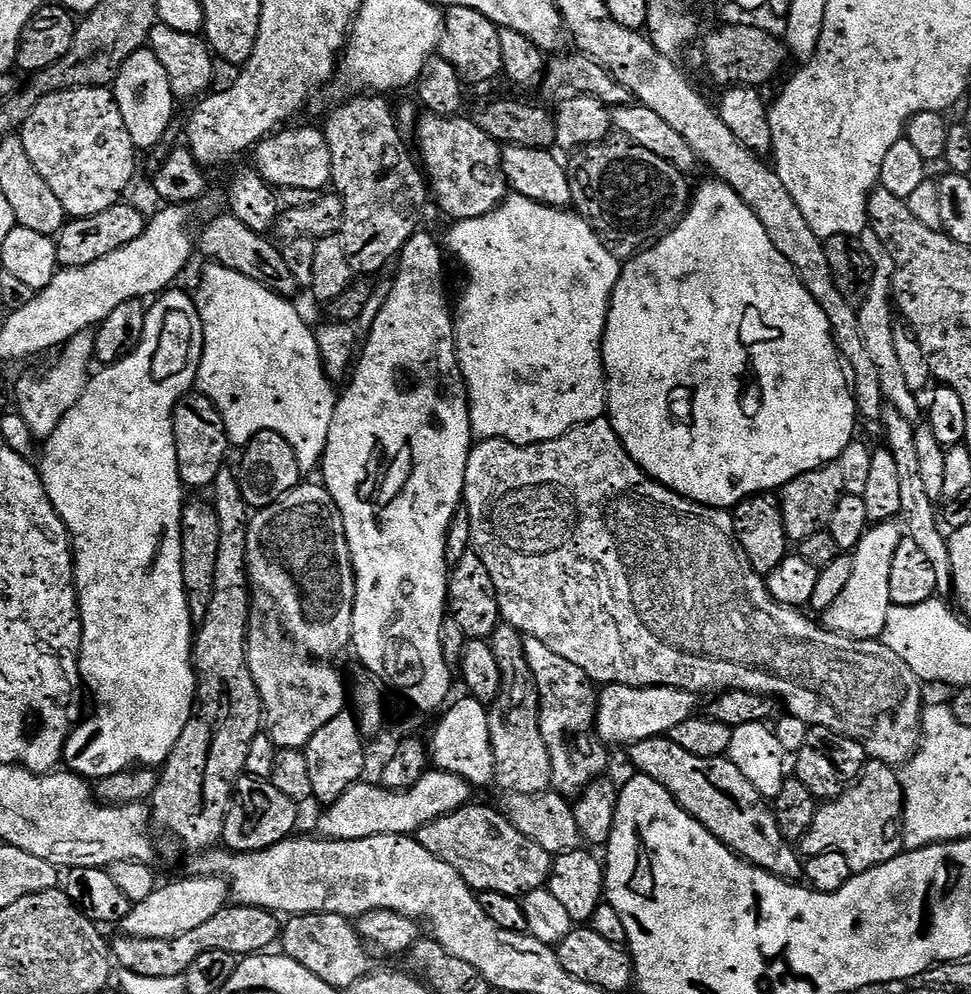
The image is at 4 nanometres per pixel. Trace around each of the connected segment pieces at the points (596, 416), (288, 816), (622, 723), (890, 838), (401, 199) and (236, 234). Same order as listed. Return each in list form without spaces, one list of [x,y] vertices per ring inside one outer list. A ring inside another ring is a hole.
[[[509,195],[504,203],[499,208],[494,209],[490,214],[486,214],[482,218],[457,220],[451,226],[453,228],[448,232],[448,244],[446,240],[447,251],[451,255],[453,252],[460,259],[461,266],[468,271],[468,289],[465,290],[464,297],[460,300],[460,305],[455,305],[454,323],[456,326],[456,353],[458,354],[458,362],[460,363],[460,372],[464,375],[464,383],[468,386],[468,409],[470,410],[473,437],[480,440],[505,440],[511,444],[541,444],[547,440],[556,440],[560,436],[565,436],[571,428],[576,428],[580,424],[601,419],[608,411],[608,373],[604,370],[604,331],[608,325],[608,307],[612,304],[612,292],[616,289],[616,283],[620,280],[621,261],[610,251],[608,245],[601,240],[600,235],[595,232],[591,224],[583,216],[572,210],[551,208],[545,204],[539,204],[525,196]]]
[[[245,774],[237,780],[236,790],[232,794],[232,805],[228,807],[224,823],[223,843],[235,853],[261,852],[289,839],[295,833],[292,831],[296,828],[296,808],[298,808],[297,801],[286,798],[286,794],[282,794],[282,790],[278,790],[278,786],[274,786],[271,779],[258,780],[255,776]]]
[[[606,684],[598,692],[595,733],[608,746],[631,746],[646,742],[646,738],[668,736],[674,726],[679,726],[694,715],[697,711],[696,700],[697,693],[670,686],[635,688],[625,684]]]
[[[872,762],[864,769],[864,775],[836,799],[821,803],[816,809],[816,817],[810,830],[799,841],[798,848],[805,857],[817,856],[823,852],[837,852],[850,862],[853,873],[869,872],[874,866],[882,866],[905,851],[902,831],[904,810],[904,788],[900,785],[897,769],[890,764]]]
[[[356,94],[351,97],[352,100],[349,102],[349,104],[344,104],[341,106],[340,109],[337,110],[336,113],[333,114],[332,116],[332,121],[329,122],[328,125],[323,125],[322,131],[324,134],[324,137],[328,140],[328,149],[330,150],[330,154],[332,155],[332,180],[334,181],[334,188],[336,184],[335,191],[339,193],[339,195],[342,197],[344,201],[344,231],[342,233],[344,237],[344,241],[346,242],[346,254],[350,258],[350,266],[352,267],[353,273],[360,274],[360,272],[380,272],[383,270],[384,267],[387,266],[388,263],[395,261],[397,257],[399,257],[400,252],[404,247],[406,246],[406,242],[418,229],[421,227],[420,222],[422,223],[422,217],[424,215],[424,210],[429,206],[430,204],[430,184],[429,181],[426,179],[425,173],[422,171],[421,165],[418,163],[417,157],[414,155],[412,157],[412,152],[410,149],[408,149],[408,144],[406,141],[404,141],[404,136],[402,133],[400,133],[400,128],[398,125],[396,125],[396,116],[394,113],[392,113],[392,108],[390,105],[387,104],[385,97],[380,94]]]
[[[231,214],[216,216],[208,224],[208,229],[201,236],[198,236],[198,252],[204,256],[209,256],[209,261],[221,264],[227,268],[238,270],[238,274],[246,274],[259,284],[265,284],[267,288],[285,298],[295,297],[295,292],[299,293],[301,287],[299,282],[290,272],[290,266],[284,260],[284,253],[278,247],[268,241],[267,235],[250,230],[250,226],[242,226],[238,218]]]

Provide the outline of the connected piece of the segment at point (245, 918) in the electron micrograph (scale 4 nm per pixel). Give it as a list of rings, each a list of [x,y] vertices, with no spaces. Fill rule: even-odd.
[[[236,904],[225,906],[214,918],[210,918],[210,922],[202,922],[198,930],[190,930],[174,938],[134,938],[117,935],[117,940],[113,939],[110,944],[111,955],[125,972],[142,974],[145,978],[174,978],[183,976],[190,962],[198,958],[198,954],[206,954],[210,950],[226,950],[237,958],[267,953],[271,949],[268,947],[279,941],[281,931],[282,920],[277,913],[268,912],[265,908]]]

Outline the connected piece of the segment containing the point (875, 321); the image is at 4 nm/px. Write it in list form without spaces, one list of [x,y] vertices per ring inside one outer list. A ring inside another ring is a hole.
[[[871,230],[864,231],[858,238],[859,247],[863,255],[868,255],[867,263],[876,267],[876,273],[871,273],[866,284],[866,291],[858,305],[860,314],[860,329],[862,330],[862,342],[866,342],[866,350],[874,366],[878,366],[878,378],[882,382],[885,401],[891,402],[900,409],[901,414],[907,420],[916,422],[922,416],[922,404],[918,401],[917,393],[906,386],[906,378],[902,375],[902,365],[898,362],[898,346],[896,345],[897,317],[894,315],[894,297],[892,294],[892,273],[894,269],[894,258],[888,253],[888,248],[878,238],[878,234]],[[865,252],[865,253],[864,253]],[[892,312],[893,316],[892,317]],[[896,319],[896,320],[895,320]]]

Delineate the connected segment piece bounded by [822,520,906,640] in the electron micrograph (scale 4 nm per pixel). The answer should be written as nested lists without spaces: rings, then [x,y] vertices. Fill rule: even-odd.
[[[886,520],[869,527],[851,553],[854,574],[850,574],[846,590],[842,590],[838,602],[834,602],[834,606],[830,606],[822,614],[823,627],[848,636],[851,640],[875,640],[883,637],[886,614],[894,607],[890,598],[890,566],[894,566],[894,554],[905,539],[905,529],[896,520]]]

